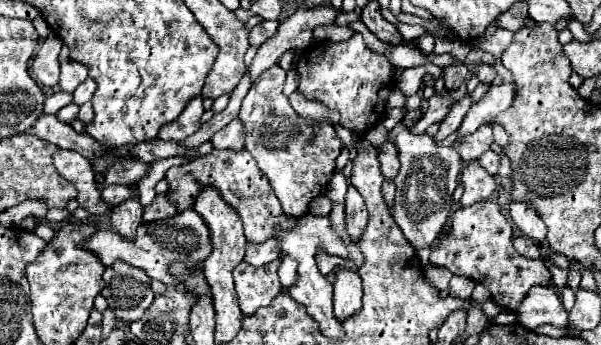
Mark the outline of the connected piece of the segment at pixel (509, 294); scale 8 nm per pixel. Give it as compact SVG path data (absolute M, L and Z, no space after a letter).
M485 200L485 202L477 202L477 204L469 206L469 208L459 208L455 212L455 216L453 216L453 224L451 224L449 234L439 242L439 246L433 248L433 252L431 252L431 264L445 266L454 275L472 278L471 280L483 284L485 288L489 288L492 299L501 308L515 312L521 306L521 302L525 300L527 292L533 286L549 286L549 276L551 274L547 272L547 268L543 266L543 262L533 262L529 258L519 256L515 252L515 248L513 248L511 236L513 236L513 228L507 222L507 218L501 214L501 210L499 210L499 206L495 202Z

